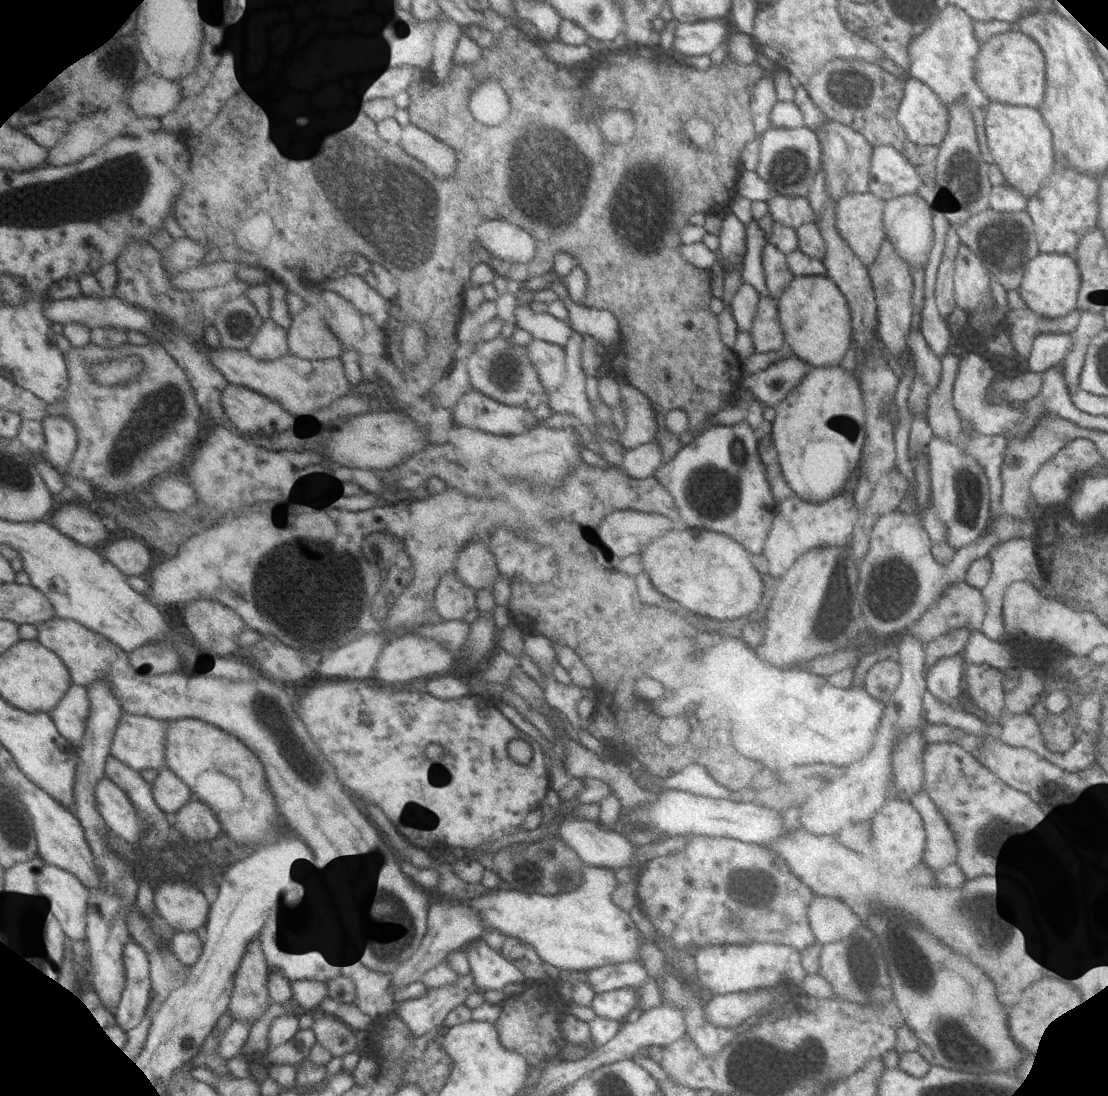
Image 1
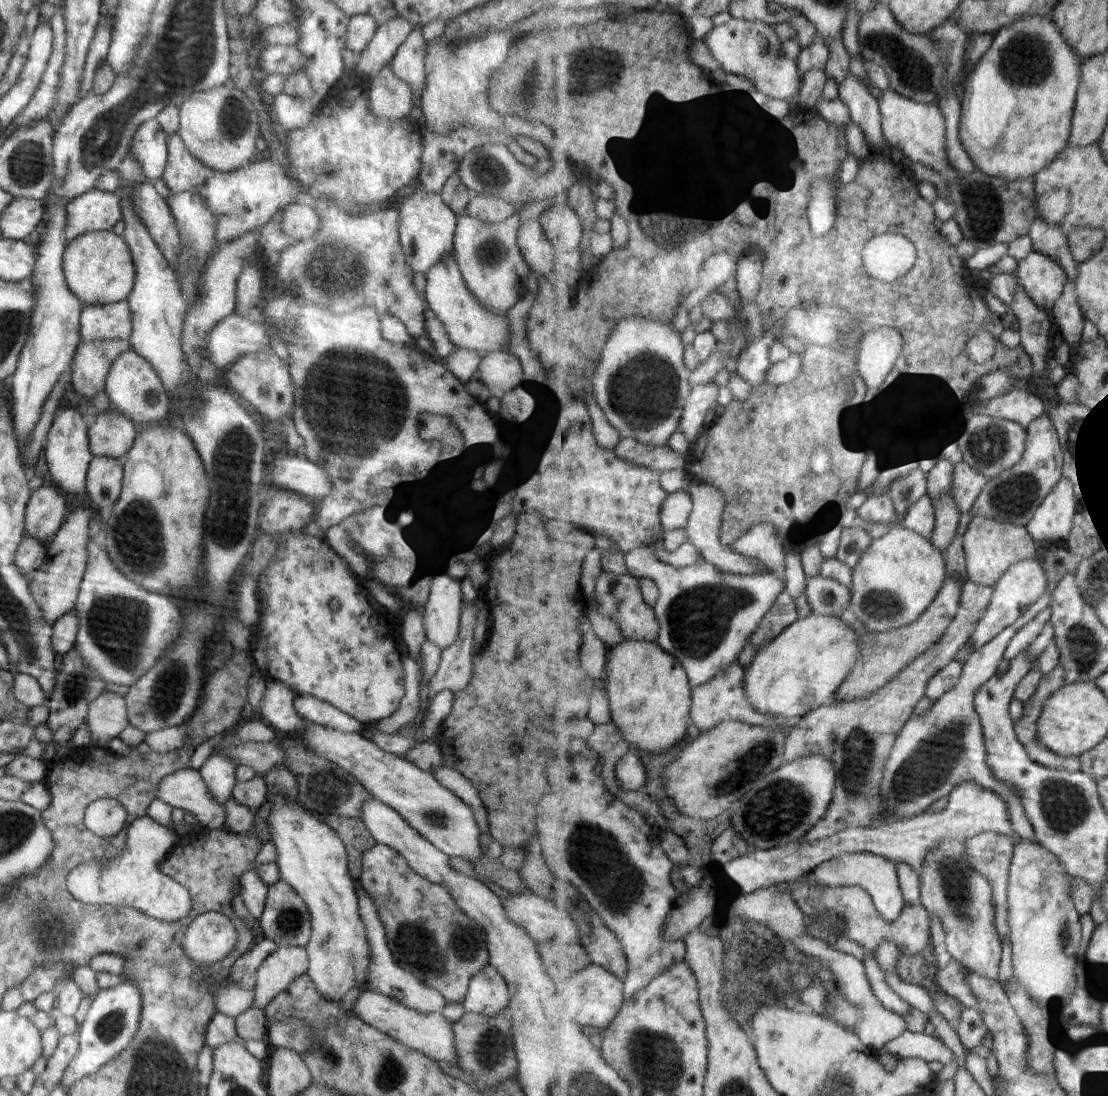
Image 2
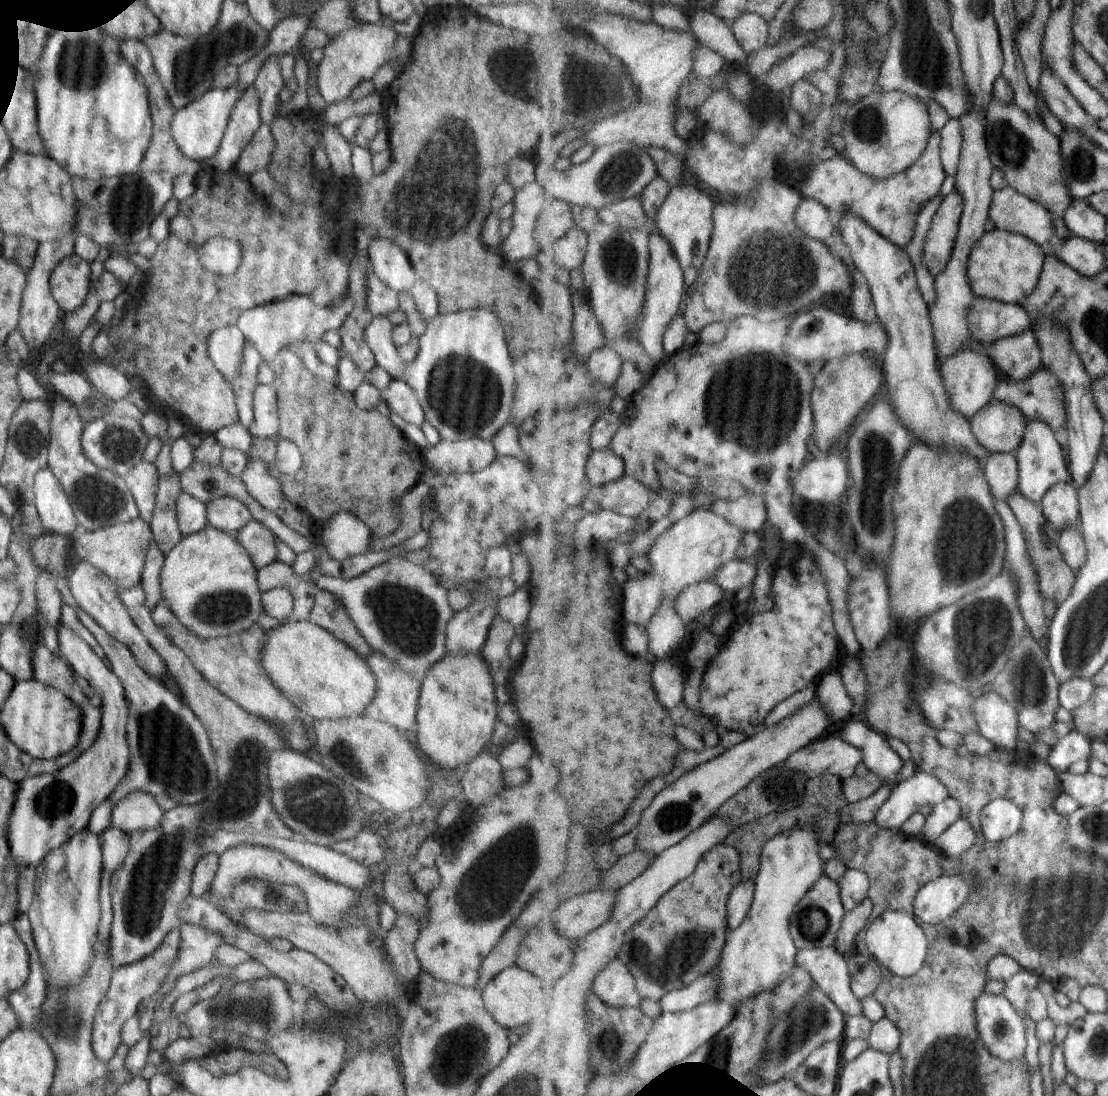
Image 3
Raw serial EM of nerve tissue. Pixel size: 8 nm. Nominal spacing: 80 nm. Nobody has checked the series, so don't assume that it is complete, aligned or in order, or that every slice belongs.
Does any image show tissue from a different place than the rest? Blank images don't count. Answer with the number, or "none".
none

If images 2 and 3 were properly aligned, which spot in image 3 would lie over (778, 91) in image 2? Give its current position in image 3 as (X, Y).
(329, 91)

